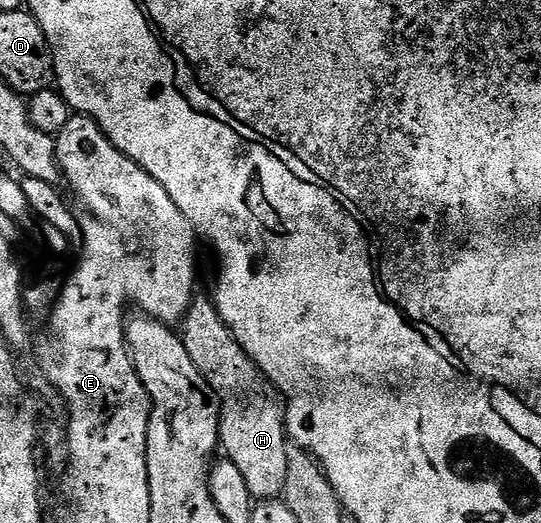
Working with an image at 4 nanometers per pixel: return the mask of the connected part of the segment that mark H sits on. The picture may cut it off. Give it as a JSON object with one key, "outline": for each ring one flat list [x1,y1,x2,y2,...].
{"outline":[[196,298,192,302,181,324,181,338,185,349,189,349,189,357,193,357,193,365,209,381,223,406,219,438,222,450,227,450,226,458,241,469,241,477,245,477,245,485,249,485,249,493,256,500,279,499,287,490,289,473,287,408,283,395,248,357,237,337,221,321,210,298]]}

